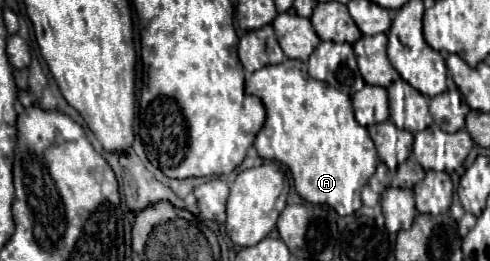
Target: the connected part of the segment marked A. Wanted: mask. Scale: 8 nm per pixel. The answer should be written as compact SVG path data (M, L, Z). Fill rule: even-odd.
M284 60L276 66L264 66L254 72L246 82L246 94L258 96L266 108L266 122L256 134L254 148L258 156L264 160L278 160L286 164L294 176L294 188L300 198L310 204L326 204L334 208L340 216L354 214L362 202L360 192L368 178L374 174L378 164L378 154L374 142L364 126L360 126L354 118L354 110L350 96L342 94L334 86L312 80L306 72L306 64L300 60Z

